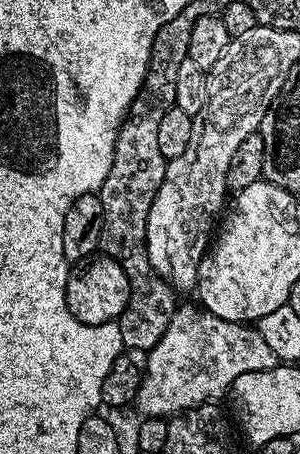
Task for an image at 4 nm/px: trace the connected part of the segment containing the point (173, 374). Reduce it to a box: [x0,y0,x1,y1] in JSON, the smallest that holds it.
[136,304,279,419]

